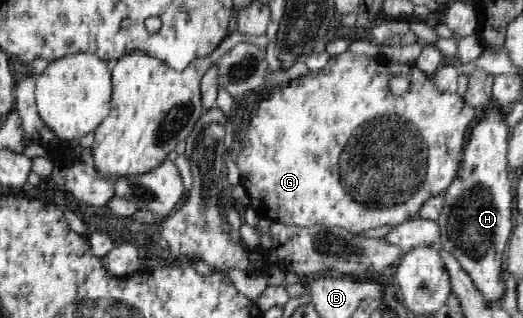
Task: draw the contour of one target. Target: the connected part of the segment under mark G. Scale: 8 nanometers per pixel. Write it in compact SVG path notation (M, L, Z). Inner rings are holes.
M350 50L341 54L330 56L324 68L317 72L308 73L289 82L284 88L271 88L271 94L267 100L263 100L257 108L257 113L247 128L247 136L244 139L244 146L239 157L236 158L237 171L240 172L240 185L247 191L249 204L259 217L268 218L271 221L278 221L287 226L299 226L310 228L321 224L322 226L339 226L352 234L362 233L390 225L391 228L404 224L408 219L413 219L418 210L433 196L447 194L449 186L457 178L460 170L461 160L464 158L463 146L465 146L465 130L475 120L477 110L466 100L462 100L456 94L441 91L435 86L429 75L421 72L414 64L391 64L387 66L377 58L367 54L355 54ZM392 74L409 77L409 89L403 95L393 95L389 89L389 77Z

